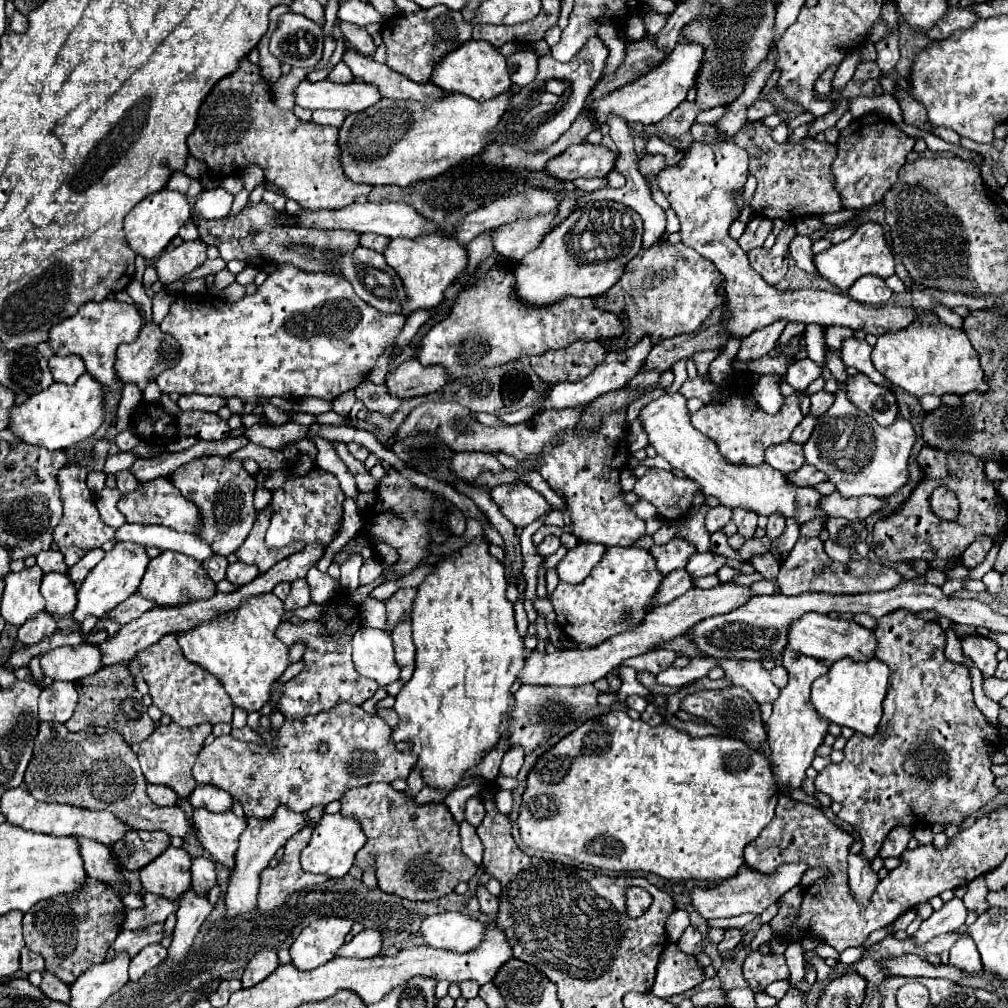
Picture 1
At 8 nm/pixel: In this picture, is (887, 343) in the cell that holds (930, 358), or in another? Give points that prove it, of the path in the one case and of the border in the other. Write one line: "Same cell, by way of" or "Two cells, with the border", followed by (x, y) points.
Same cell, by way of (912, 351)

